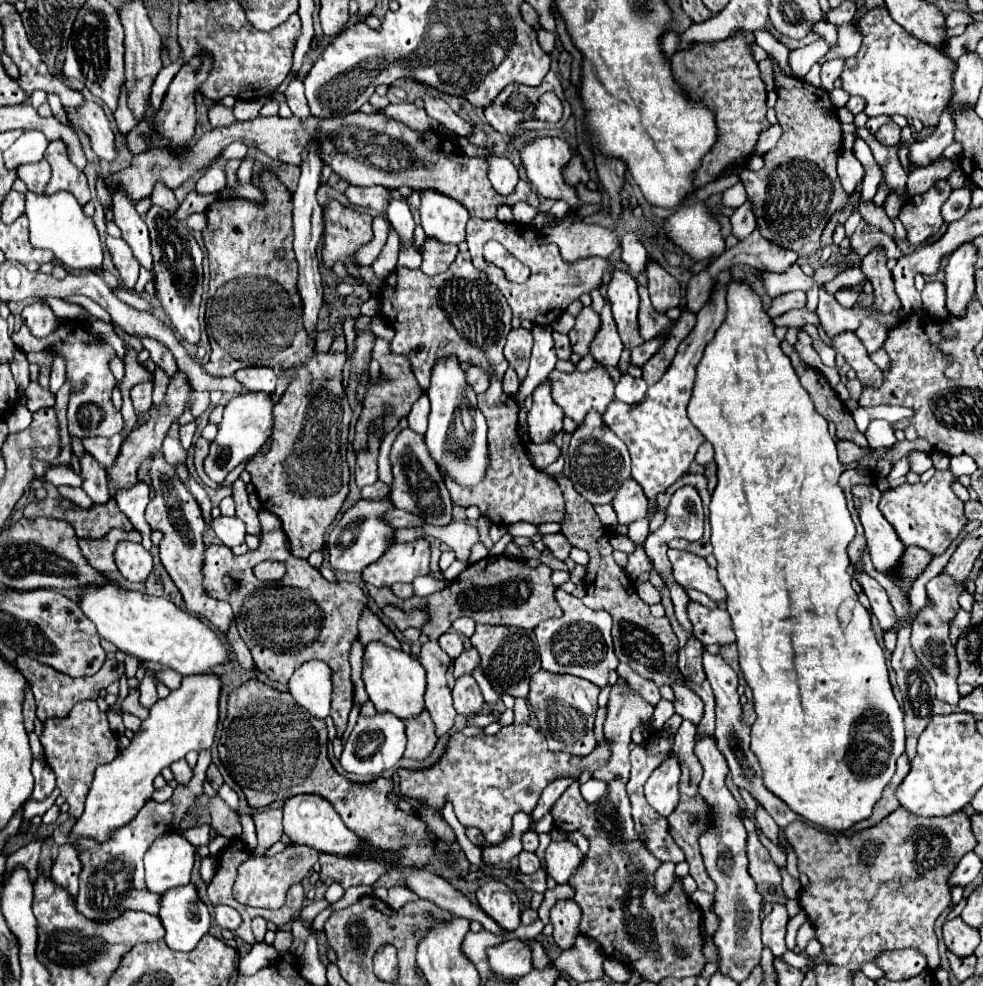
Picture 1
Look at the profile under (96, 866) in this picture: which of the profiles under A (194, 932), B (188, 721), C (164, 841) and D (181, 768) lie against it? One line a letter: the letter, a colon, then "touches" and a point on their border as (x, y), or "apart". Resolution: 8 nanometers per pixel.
A: touches (159, 904)
B: touches (114, 829)
C: touches (143, 863)
D: touches (188, 781)

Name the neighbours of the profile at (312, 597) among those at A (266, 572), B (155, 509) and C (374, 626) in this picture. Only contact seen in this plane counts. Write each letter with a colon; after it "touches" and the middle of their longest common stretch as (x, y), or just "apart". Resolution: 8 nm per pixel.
A: touches (272, 560)
B: touches (209, 594)
C: touches (357, 621)

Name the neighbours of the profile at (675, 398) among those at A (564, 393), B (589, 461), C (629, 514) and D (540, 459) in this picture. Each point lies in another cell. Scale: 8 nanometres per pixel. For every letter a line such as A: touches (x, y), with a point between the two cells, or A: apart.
A: touches (608, 407)
B: touches (621, 441)
C: touches (641, 488)
D: apart

